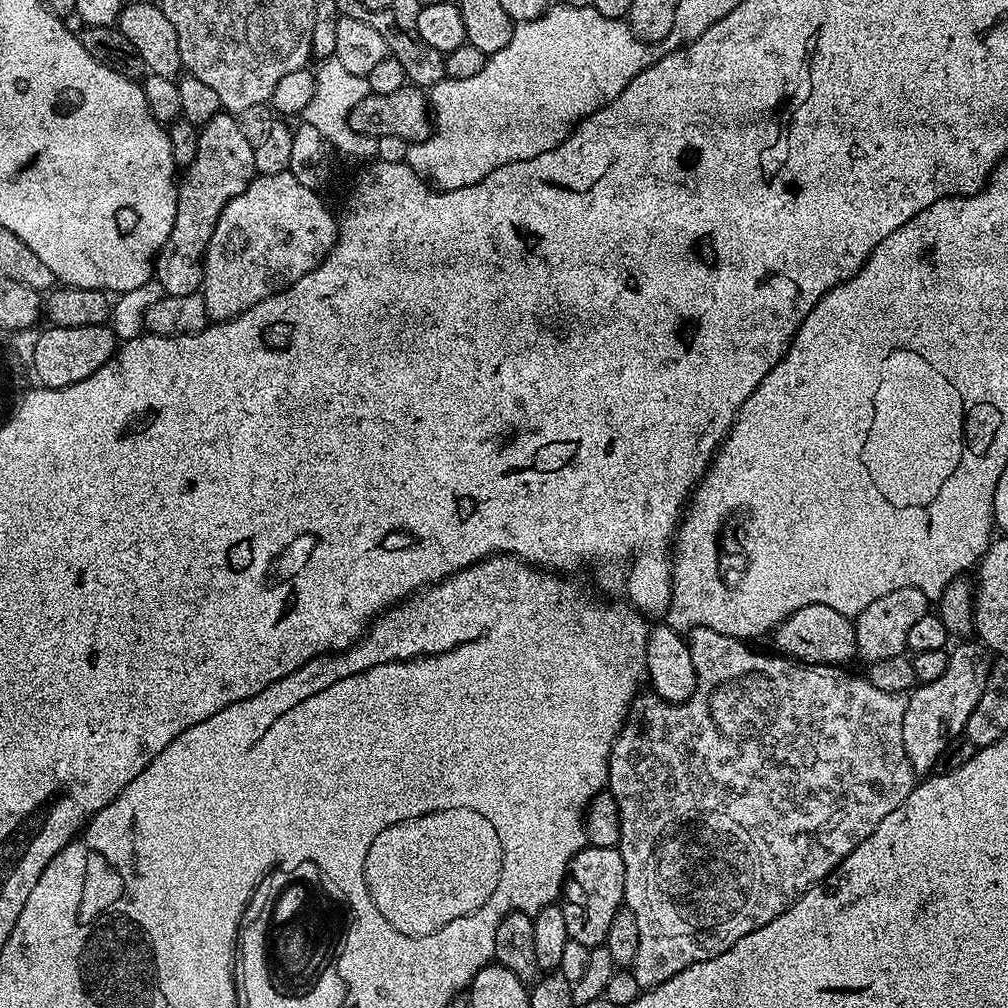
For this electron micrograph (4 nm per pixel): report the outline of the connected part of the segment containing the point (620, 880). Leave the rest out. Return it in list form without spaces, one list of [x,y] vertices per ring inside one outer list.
[[[585,846],[572,858],[570,879],[566,888],[576,892],[568,901],[563,901],[564,917],[568,939],[580,942],[590,949],[603,945],[606,934],[610,934],[610,922],[614,914],[624,904],[624,887],[626,886],[626,866],[622,862],[619,847],[593,848]]]

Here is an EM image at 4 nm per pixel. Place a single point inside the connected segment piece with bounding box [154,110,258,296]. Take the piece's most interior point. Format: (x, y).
(223, 166)

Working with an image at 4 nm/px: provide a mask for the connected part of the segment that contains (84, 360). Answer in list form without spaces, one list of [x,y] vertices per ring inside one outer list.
[[[108,324],[65,328],[48,326],[41,331],[38,338],[30,372],[40,379],[37,381],[45,388],[65,388],[74,382],[82,382],[82,378],[90,378],[94,370],[101,368],[115,354],[117,347],[117,338]]]

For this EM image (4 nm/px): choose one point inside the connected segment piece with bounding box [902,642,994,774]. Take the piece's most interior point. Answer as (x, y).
(936, 712)

